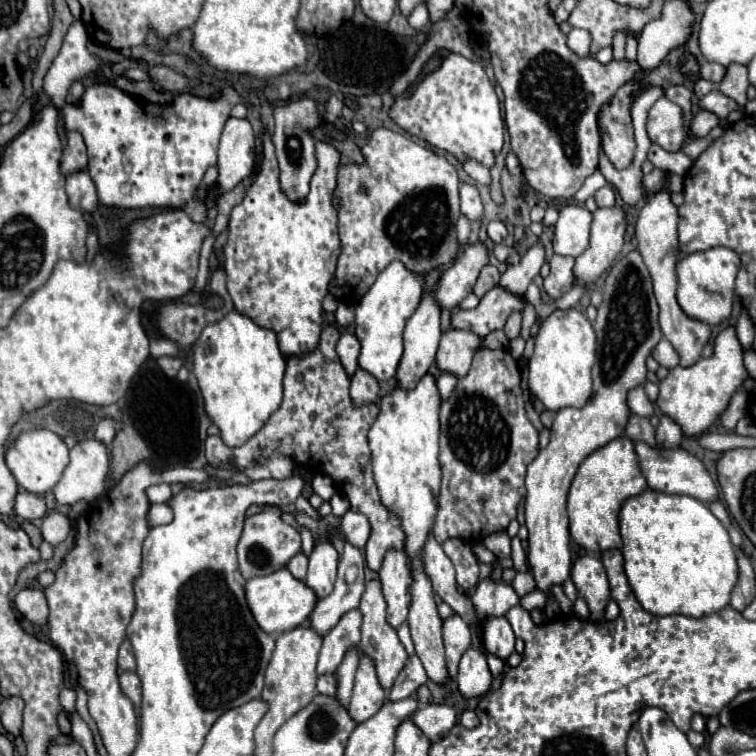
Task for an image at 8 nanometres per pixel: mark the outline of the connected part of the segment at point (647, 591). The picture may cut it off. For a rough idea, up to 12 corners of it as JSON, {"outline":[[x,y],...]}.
{"outline":[[698,499],[620,509],[628,583],[652,615],[704,617],[738,581]]}

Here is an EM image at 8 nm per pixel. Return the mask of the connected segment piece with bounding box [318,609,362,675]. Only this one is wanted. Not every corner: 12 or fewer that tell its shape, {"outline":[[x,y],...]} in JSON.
{"outline":[[352,609],[324,635],[318,675],[334,673],[358,647],[362,613]]}

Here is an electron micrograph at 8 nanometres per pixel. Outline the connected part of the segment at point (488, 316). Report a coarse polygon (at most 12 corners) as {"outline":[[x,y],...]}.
{"outline":[[494,287],[476,309],[456,309],[450,327],[484,339],[502,329],[520,297]]}

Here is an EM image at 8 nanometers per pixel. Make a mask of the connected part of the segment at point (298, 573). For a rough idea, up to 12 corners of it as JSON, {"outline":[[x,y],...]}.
{"outline":[[302,551],[290,559],[290,573],[298,579],[306,577],[308,557]]}

